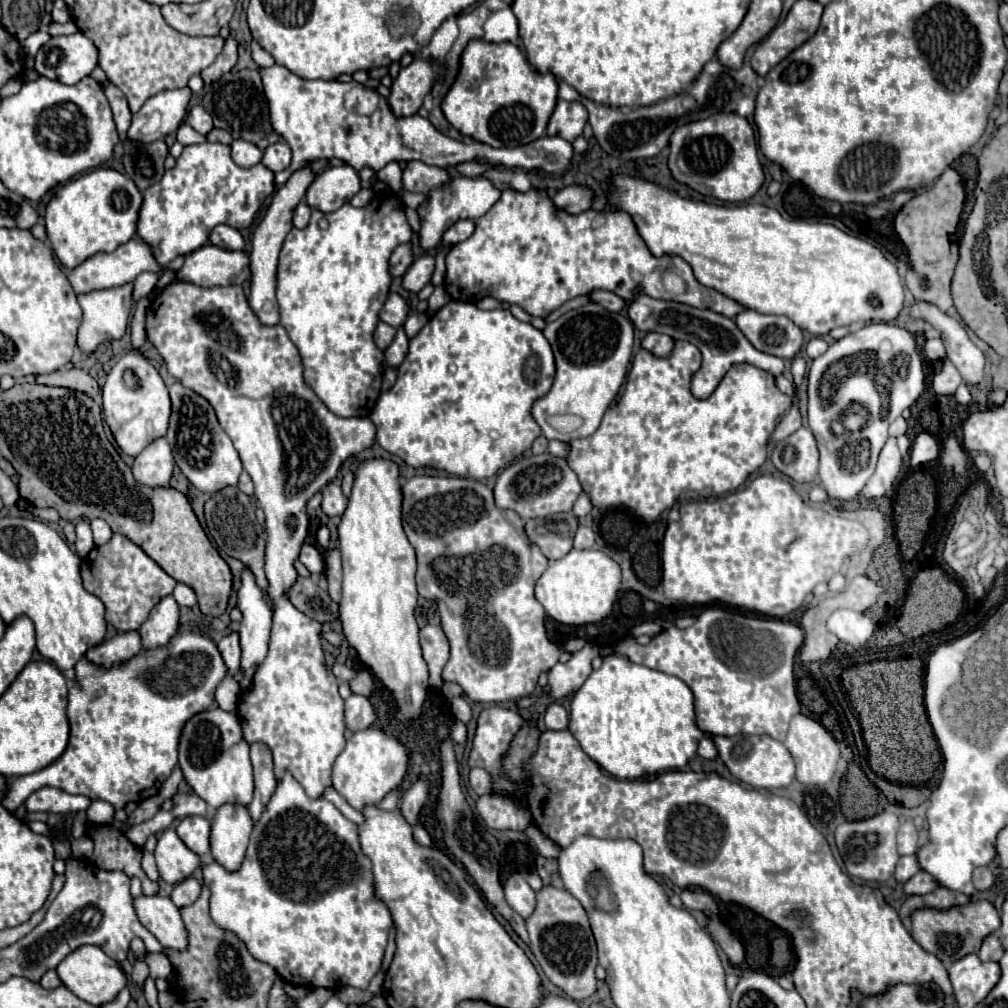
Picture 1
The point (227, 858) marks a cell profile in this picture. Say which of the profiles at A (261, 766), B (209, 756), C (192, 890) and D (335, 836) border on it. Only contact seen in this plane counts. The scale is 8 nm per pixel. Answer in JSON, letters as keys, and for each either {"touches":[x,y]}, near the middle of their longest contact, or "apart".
{"A":{"touches":[250,816]},"B":{"touches":[231,804]},"C":"apart","D":{"touches":[243,859]}}

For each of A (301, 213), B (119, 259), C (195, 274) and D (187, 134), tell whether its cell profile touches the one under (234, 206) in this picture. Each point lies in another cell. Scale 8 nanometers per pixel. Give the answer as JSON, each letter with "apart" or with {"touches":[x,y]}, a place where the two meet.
{"A":"apart","B":{"touches":[151,249]},"C":{"touches":[194,249]},"D":{"touches":[195,143]}}

